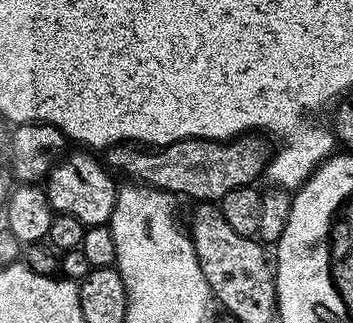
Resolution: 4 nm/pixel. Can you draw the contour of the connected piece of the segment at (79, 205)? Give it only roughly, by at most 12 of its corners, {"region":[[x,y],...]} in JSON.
{"region":[[67,153],[44,182],[55,213],[107,225],[118,184],[95,153]]}

